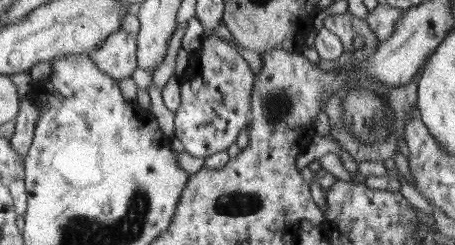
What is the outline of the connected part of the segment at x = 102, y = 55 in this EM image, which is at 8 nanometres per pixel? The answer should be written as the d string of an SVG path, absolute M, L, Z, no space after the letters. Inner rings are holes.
M119 29L111 33L89 57L102 72L113 79L131 78L138 67L137 40L125 30Z

